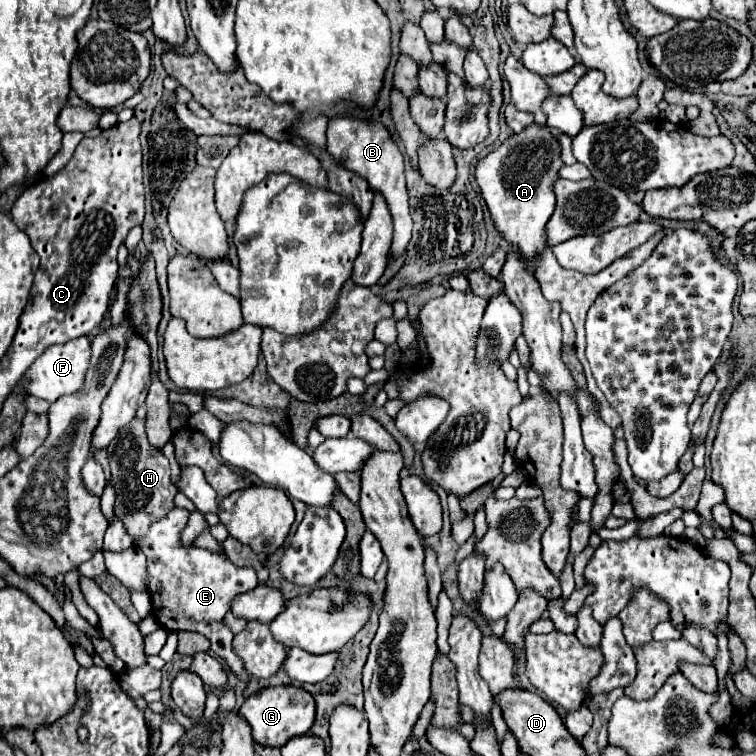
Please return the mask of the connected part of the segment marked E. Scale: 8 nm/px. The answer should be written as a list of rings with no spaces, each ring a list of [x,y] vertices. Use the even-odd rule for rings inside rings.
[[[172,508],[164,518],[150,524],[146,536],[136,544],[148,558],[146,564],[146,590],[152,600],[152,612],[158,624],[170,632],[198,632],[210,640],[210,652],[224,660],[226,668],[242,682],[250,682],[250,674],[244,662],[232,652],[232,630],[222,624],[224,614],[236,596],[250,592],[258,586],[256,572],[234,566],[224,554],[214,554],[196,546],[184,546],[180,532],[188,521],[190,512],[184,508]]]

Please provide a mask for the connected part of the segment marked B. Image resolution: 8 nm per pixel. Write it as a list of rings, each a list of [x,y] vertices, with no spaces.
[[[336,116],[328,120],[328,132],[326,132],[326,148],[330,154],[340,160],[348,170],[356,172],[358,176],[364,176],[372,190],[378,190],[384,194],[392,218],[394,218],[394,242],[390,256],[400,256],[408,242],[412,232],[412,216],[408,208],[408,190],[406,190],[406,178],[404,178],[404,156],[398,150],[396,142],[392,140],[388,128],[380,122],[366,122],[356,120],[348,116]]]

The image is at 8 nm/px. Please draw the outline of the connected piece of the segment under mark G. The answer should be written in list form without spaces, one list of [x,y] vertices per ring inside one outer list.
[[[296,686],[262,688],[260,692],[248,696],[240,708],[240,714],[252,728],[252,738],[262,746],[274,746],[274,748],[282,748],[294,736],[308,734],[308,730],[314,724],[314,712],[316,704],[312,694]]]

